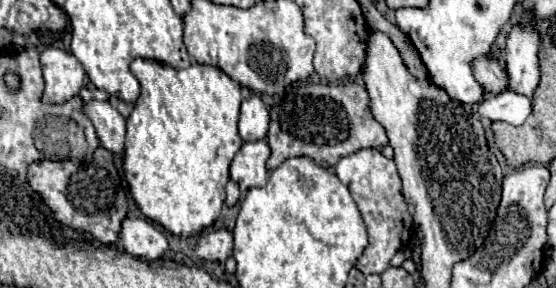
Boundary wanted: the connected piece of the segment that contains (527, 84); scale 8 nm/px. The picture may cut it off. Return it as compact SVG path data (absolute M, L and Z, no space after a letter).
M518 24L508 36L506 44L506 74L508 90L532 96L540 80L538 64L538 32L534 26Z

